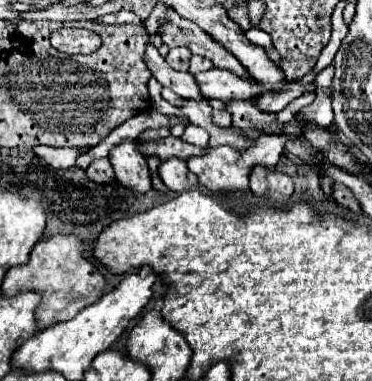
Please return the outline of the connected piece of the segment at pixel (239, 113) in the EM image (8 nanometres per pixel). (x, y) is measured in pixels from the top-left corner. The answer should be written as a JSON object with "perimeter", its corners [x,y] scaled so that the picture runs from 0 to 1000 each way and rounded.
{"perimeter":[[[672,262],[608,268],[608,289],[624,299],[624,331],[634,336],[688,336],[726,352],[753,346],[763,336],[758,325],[742,325],[742,310],[731,299],[694,289],[694,278]]]}

